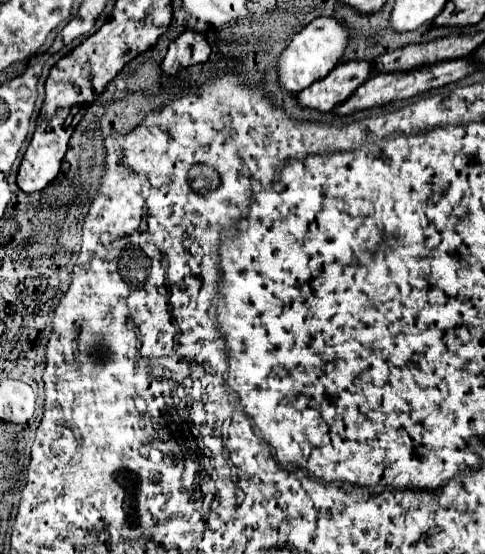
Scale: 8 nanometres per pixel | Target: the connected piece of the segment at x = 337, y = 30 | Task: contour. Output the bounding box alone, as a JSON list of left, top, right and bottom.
[278,17,352,93]

